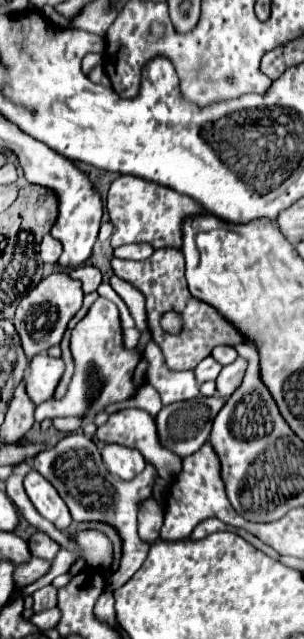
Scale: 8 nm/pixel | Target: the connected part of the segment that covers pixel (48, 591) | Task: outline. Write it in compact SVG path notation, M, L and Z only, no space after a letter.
M47 585L47 587L35 591L33 601L32 609L34 613L51 609L57 605L57 589L53 585Z

